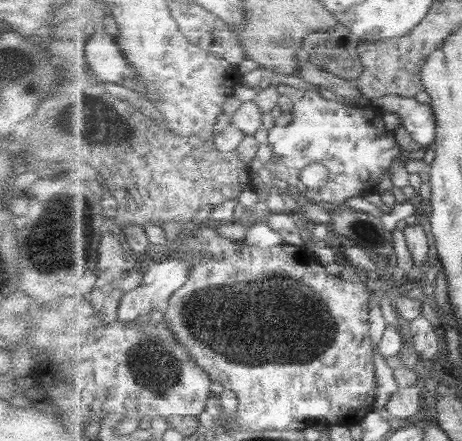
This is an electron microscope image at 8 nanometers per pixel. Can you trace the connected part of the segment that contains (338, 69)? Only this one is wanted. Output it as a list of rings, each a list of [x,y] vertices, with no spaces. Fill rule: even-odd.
[[[342,23],[328,32],[314,33],[304,40],[310,60],[332,74],[355,81],[364,72],[359,53],[362,39]]]

